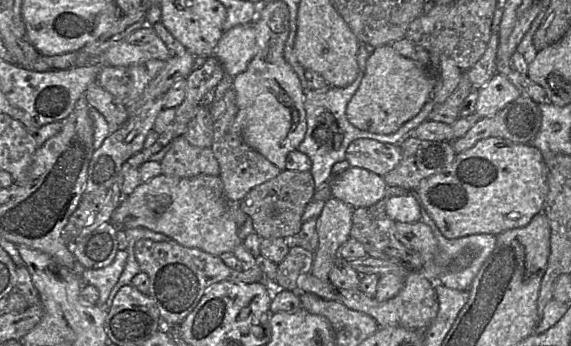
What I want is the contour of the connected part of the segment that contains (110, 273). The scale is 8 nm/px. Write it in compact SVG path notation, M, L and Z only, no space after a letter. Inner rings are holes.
M119 250L114 261L101 269L84 269L80 275L83 285L93 285L99 291L97 305L103 307L111 290L118 282L128 258L126 250Z

